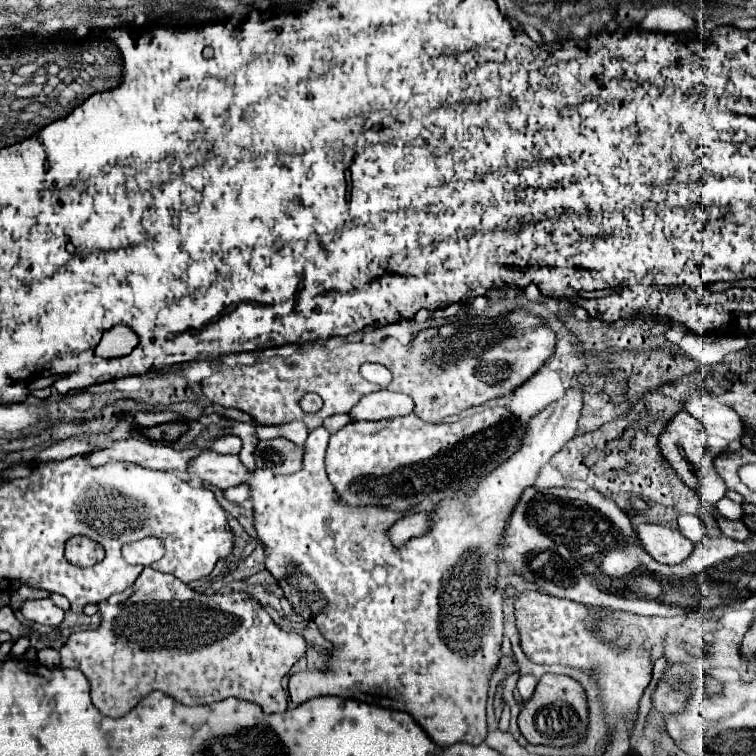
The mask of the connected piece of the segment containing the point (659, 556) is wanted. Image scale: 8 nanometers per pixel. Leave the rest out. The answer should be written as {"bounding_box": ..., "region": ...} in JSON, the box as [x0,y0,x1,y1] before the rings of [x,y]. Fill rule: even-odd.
{"bounding_box":[637,524,693,564],"region":[[[639,524],[637,534],[645,550],[655,560],[667,560],[669,564],[679,564],[687,560],[687,556],[693,552],[691,540],[687,540],[679,530],[671,530],[669,526]]]}

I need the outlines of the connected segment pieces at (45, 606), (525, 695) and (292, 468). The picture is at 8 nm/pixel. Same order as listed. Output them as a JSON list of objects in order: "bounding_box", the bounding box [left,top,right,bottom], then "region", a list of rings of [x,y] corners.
[{"bounding_box":[21,598,65,626],"region":[[[49,598],[29,600],[27,604],[21,606],[21,612],[27,620],[37,622],[37,624],[47,624],[47,626],[59,626],[63,622],[63,614],[65,614]]]},{"bounding_box":[517,676,537,704],"region":[[[521,676],[521,678],[519,678],[517,690],[519,690],[519,694],[521,694],[521,702],[523,702],[523,704],[531,698],[531,694],[535,692],[535,686],[537,686],[537,680],[535,680],[533,676]]]},{"bounding_box":[255,438,303,474],"region":[[[285,438],[259,442],[255,448],[255,466],[269,468],[275,474],[293,474],[301,466],[303,448]]]}]

